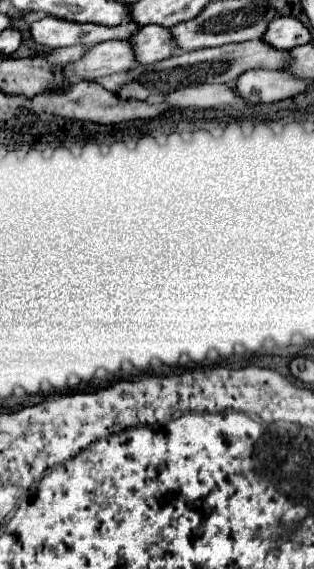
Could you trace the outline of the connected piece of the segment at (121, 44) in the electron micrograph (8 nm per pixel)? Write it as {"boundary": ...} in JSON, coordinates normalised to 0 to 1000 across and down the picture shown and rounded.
{"boundary":[[[334,72],[303,79],[258,107],[220,111],[201,118],[213,142],[258,142],[258,139],[309,139],[360,128],[417,125],[436,118],[436,97],[424,93],[417,72]]]}

